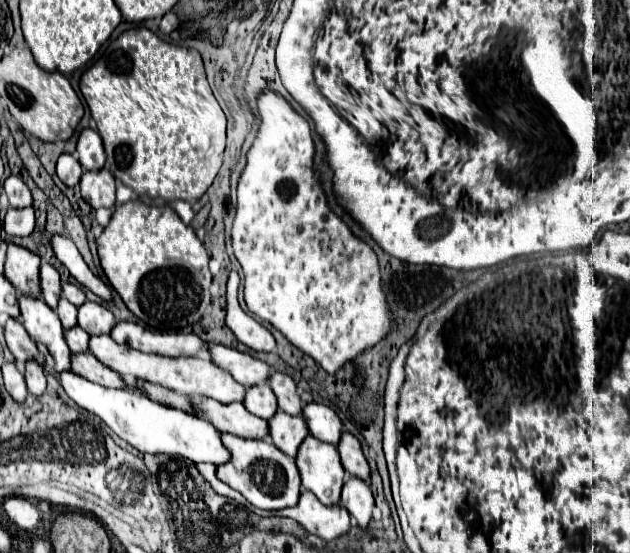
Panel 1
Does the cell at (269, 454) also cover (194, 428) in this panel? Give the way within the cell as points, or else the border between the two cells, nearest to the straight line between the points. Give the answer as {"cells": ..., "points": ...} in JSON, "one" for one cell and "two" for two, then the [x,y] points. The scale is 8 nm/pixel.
{"cells":"two","points":[[216,466],[226,463],[230,457],[229,451],[227,451],[225,449],[225,446],[222,444],[220,434]]}

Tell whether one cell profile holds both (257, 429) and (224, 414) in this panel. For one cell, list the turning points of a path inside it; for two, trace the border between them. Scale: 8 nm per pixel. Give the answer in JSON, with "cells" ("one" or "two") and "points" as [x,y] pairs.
{"cells":"one","points":[[241,422]]}

